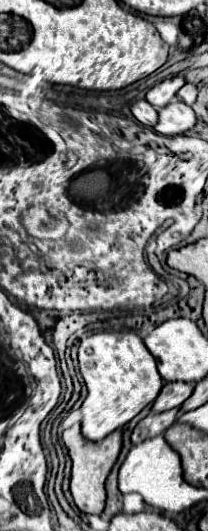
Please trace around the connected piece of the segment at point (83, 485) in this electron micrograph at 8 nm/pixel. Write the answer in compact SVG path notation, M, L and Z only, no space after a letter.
M73 425L73 427L63 431L63 443L69 451L71 461L73 461L69 487L71 487L71 495L73 495L73 501L77 505L77 509L81 513L97 513L99 515L105 507L105 479L107 479L113 463L117 461L119 451L121 451L121 429L113 431L103 441L93 443L93 441L83 439L83 435L79 431L79 425Z

